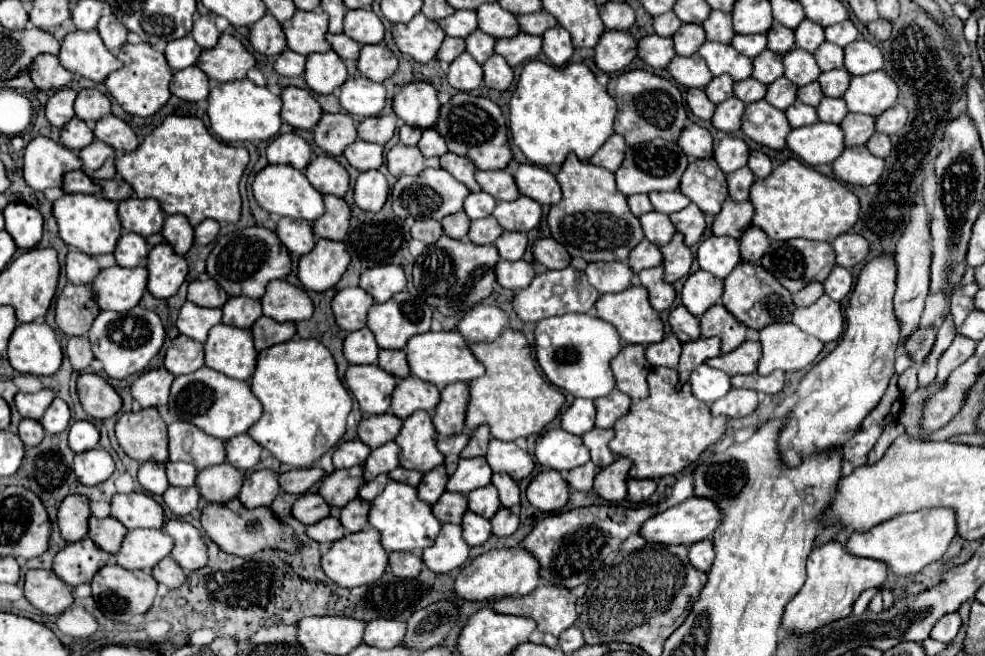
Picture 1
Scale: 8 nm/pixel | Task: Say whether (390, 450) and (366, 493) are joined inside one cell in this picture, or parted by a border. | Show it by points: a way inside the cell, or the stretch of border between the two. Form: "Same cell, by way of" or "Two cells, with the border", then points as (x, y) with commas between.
Two cells, with the border (365, 481), (374, 480), (374, 478), (377, 478), (380, 474), (388, 475)

